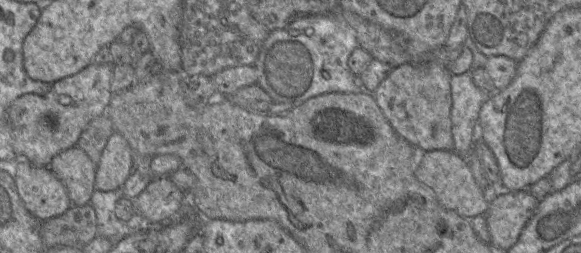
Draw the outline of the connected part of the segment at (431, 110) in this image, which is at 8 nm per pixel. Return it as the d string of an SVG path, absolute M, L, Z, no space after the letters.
M439 62L406 63L393 68L373 93L394 130L424 151L454 150L451 126L451 72Z

